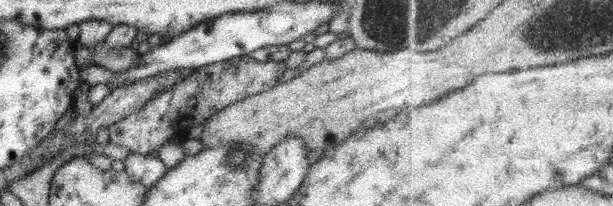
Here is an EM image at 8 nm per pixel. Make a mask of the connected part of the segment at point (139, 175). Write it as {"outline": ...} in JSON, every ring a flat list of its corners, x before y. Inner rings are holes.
{"outline":[[130,152,124,159,124,171,138,183,152,187,168,171,160,158]]}

